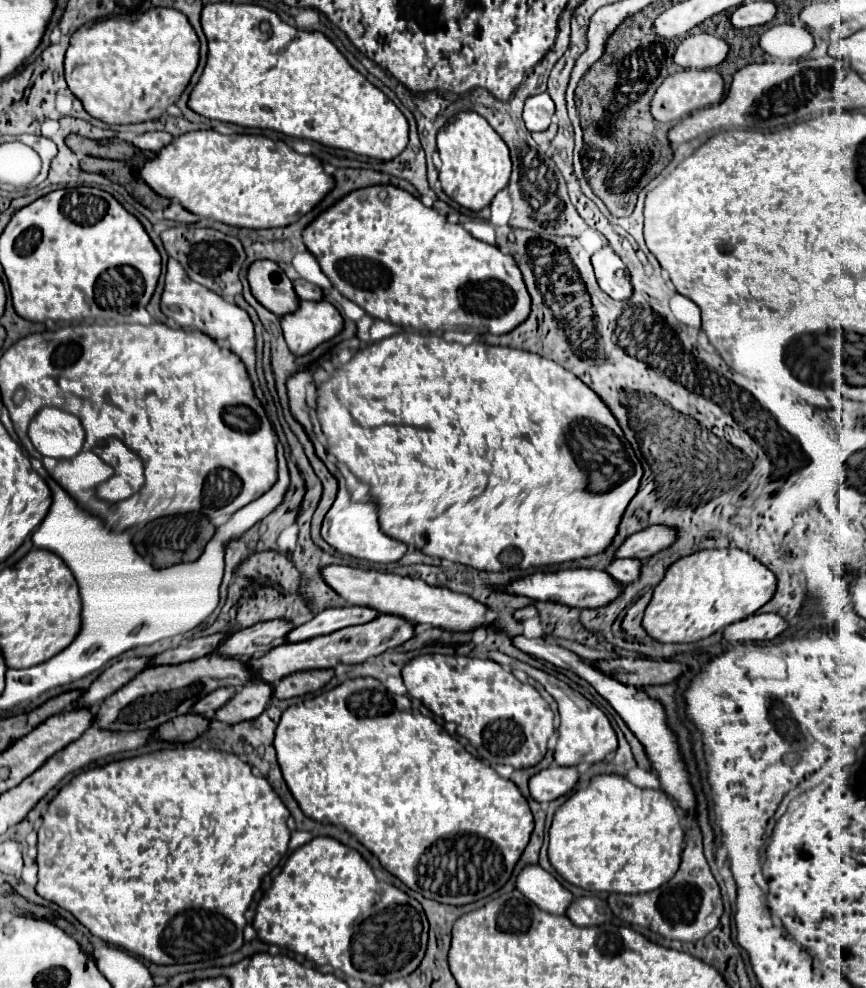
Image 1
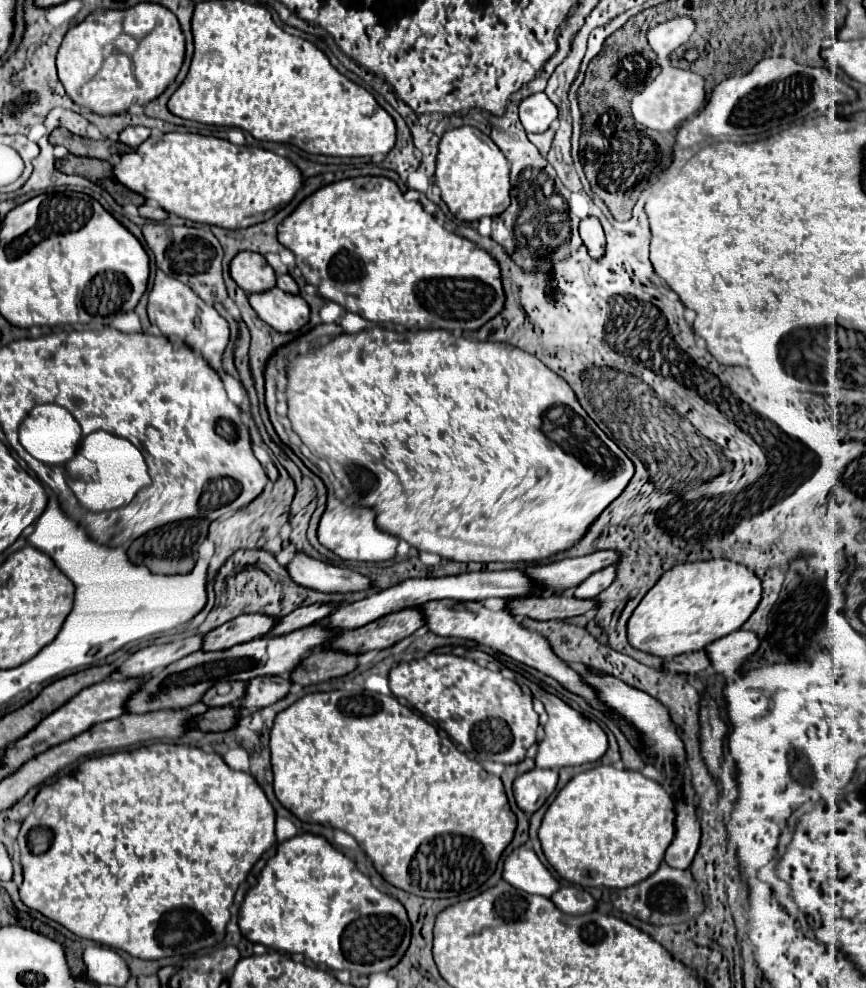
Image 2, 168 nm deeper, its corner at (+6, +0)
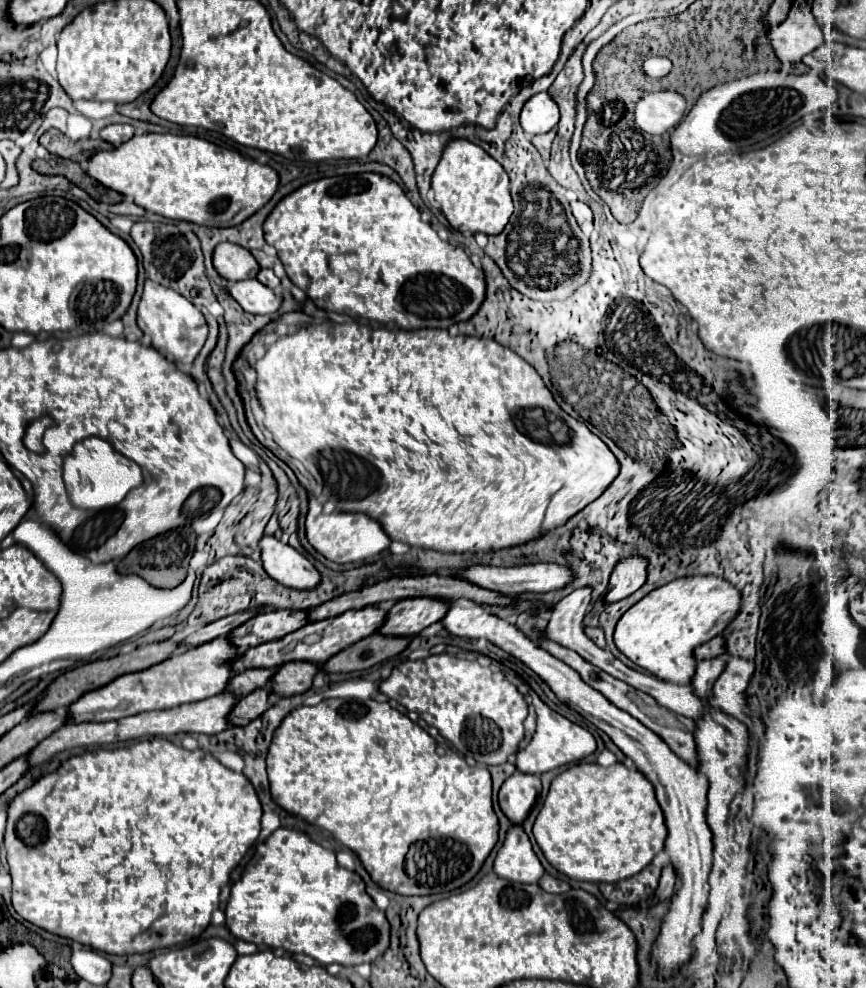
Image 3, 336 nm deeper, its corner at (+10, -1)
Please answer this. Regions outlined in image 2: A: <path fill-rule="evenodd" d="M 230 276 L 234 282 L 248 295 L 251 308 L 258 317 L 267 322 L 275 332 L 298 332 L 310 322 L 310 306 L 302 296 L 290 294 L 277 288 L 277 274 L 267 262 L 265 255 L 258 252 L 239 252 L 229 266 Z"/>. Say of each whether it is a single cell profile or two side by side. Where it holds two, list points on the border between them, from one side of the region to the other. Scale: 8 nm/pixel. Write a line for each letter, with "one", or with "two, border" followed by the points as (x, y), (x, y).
A: two, border (276, 287), (274, 286), (265, 291), (248, 295)

